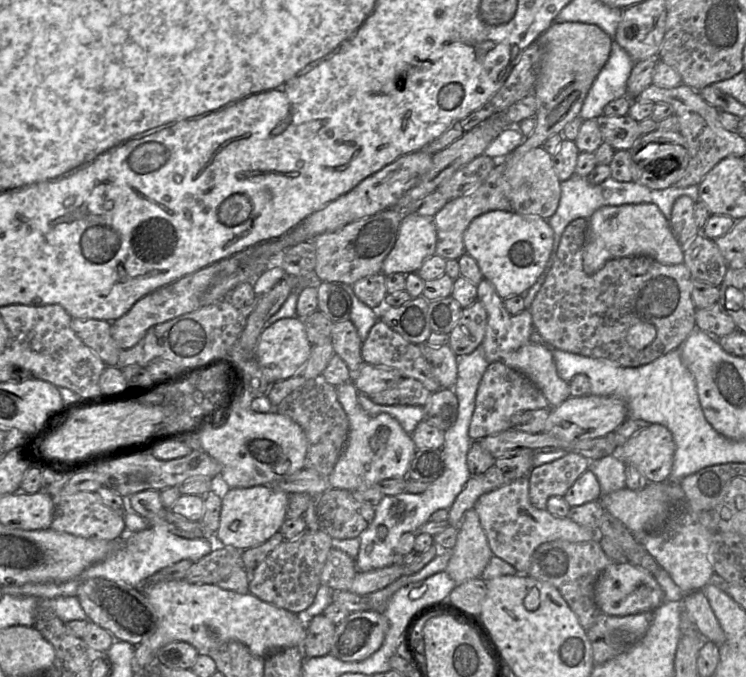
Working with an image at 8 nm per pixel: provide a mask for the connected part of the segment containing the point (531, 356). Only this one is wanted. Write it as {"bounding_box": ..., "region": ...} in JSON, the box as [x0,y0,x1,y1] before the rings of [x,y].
{"bounding_box":[501,341,571,407],"region":[[[530,341],[505,354],[501,361],[529,378],[545,396],[550,407],[559,406],[571,396],[569,383],[559,377],[553,356],[545,346]]]}

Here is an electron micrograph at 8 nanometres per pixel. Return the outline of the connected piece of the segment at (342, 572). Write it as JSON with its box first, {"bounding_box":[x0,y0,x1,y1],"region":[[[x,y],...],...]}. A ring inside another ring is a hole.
{"bounding_box":[320,547,357,591],"region":[[[332,547],[321,571],[320,581],[334,591],[350,591],[357,571],[355,559]]]}

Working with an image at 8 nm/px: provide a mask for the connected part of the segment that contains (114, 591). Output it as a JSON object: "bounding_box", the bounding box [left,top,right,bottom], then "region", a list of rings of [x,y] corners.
{"bounding_box":[76,577,157,646],"region":[[[94,577],[79,583],[76,597],[88,620],[109,631],[115,641],[125,641],[136,646],[157,630],[157,613],[140,587],[118,585],[114,581]]]}

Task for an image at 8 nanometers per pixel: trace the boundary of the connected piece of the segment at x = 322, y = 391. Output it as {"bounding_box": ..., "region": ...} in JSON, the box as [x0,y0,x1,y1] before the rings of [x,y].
{"bounding_box":[275,375,349,476],"region":[[[322,375],[316,376],[286,396],[275,410],[290,417],[304,431],[307,438],[304,468],[329,476],[345,448],[349,433],[348,417],[338,401],[336,387],[326,382]]]}

